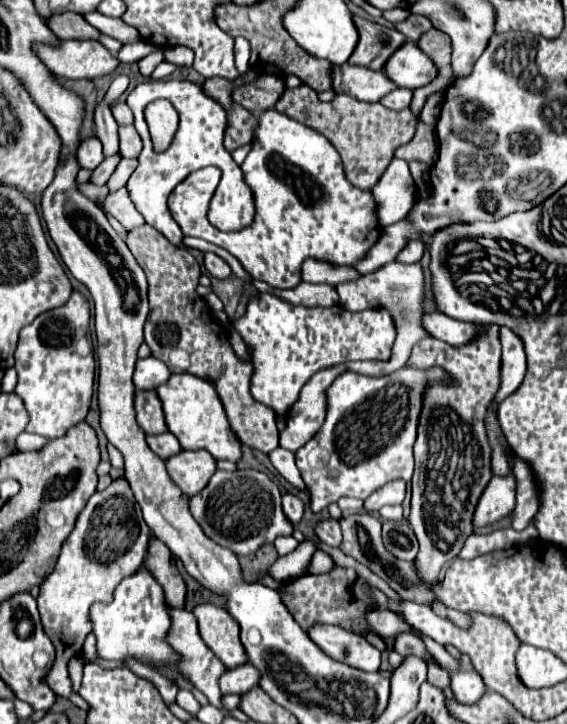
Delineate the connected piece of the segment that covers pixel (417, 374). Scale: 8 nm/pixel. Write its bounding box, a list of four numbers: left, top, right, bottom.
[295,367,453,513]

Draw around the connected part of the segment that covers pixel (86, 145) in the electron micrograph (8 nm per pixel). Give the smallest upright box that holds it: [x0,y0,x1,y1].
[77,135,103,169]

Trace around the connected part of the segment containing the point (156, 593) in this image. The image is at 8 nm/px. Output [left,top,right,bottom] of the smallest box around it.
[91,567,195,689]

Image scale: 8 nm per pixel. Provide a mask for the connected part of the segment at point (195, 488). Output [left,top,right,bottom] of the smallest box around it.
[165,451,217,497]

